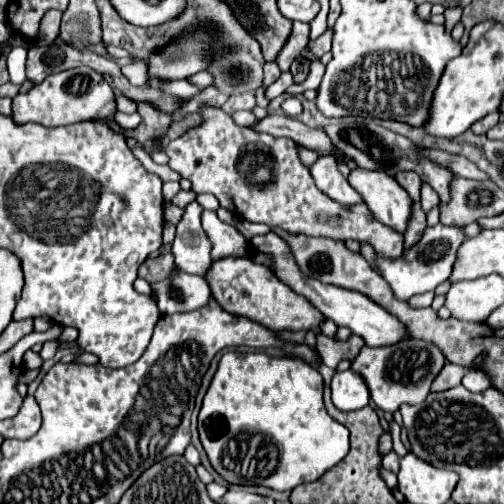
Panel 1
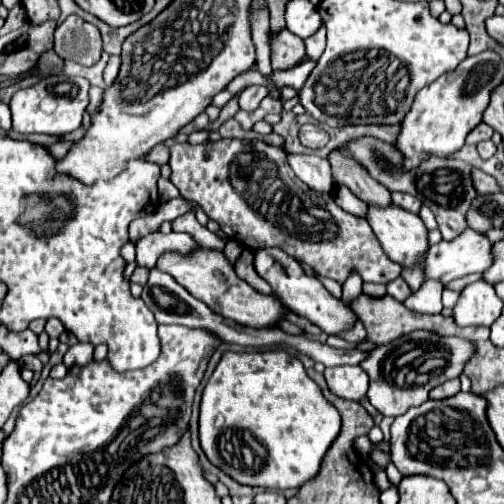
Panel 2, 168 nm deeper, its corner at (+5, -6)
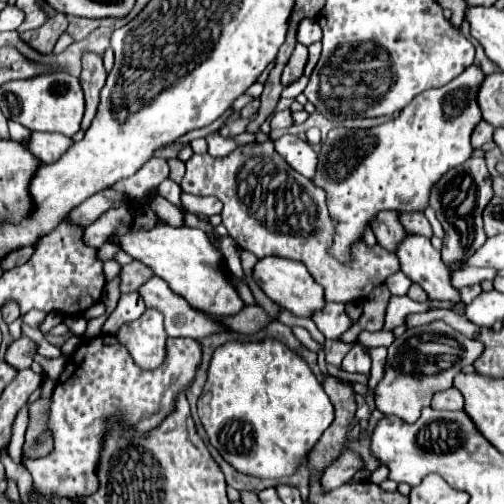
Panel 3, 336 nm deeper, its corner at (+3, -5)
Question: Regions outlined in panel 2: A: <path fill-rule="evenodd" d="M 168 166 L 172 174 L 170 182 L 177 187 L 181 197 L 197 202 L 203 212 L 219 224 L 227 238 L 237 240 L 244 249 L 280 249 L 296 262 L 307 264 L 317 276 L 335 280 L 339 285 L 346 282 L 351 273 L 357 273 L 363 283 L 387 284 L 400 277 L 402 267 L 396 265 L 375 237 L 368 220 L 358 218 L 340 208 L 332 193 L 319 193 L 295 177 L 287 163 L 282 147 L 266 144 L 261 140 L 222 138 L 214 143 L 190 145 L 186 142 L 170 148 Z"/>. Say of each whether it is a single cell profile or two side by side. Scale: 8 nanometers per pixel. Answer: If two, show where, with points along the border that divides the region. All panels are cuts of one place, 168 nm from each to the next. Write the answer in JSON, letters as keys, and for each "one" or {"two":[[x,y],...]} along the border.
{"A":"one"}

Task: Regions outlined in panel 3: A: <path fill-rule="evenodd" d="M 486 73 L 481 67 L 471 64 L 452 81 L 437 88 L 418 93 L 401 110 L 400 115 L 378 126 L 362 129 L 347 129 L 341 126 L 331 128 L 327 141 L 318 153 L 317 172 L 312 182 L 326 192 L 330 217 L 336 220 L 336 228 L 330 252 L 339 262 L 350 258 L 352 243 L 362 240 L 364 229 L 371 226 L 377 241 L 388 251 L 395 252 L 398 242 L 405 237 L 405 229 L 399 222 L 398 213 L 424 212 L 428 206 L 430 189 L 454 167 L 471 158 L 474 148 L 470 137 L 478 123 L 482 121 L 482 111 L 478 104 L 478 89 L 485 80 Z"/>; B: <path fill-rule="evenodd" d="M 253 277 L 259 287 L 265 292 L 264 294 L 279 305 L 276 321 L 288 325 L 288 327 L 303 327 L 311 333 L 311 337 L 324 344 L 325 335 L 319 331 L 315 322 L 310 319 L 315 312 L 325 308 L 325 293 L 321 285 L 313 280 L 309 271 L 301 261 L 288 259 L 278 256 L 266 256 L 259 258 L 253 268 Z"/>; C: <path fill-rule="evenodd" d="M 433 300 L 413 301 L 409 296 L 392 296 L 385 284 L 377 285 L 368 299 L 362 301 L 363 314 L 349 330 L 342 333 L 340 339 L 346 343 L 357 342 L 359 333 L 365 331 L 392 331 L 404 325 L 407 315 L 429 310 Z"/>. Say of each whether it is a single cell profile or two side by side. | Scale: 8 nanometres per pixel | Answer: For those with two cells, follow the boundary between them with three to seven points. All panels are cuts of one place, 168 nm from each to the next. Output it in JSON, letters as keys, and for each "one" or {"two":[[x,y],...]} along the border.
{"A":{"two":[[398,212],[389,209],[378,211],[372,217],[371,225]]},"B":{"two":[[279,306],[287,308],[299,316],[309,318]]},"C":{"two":[[391,295],[386,306],[382,328]]}}

